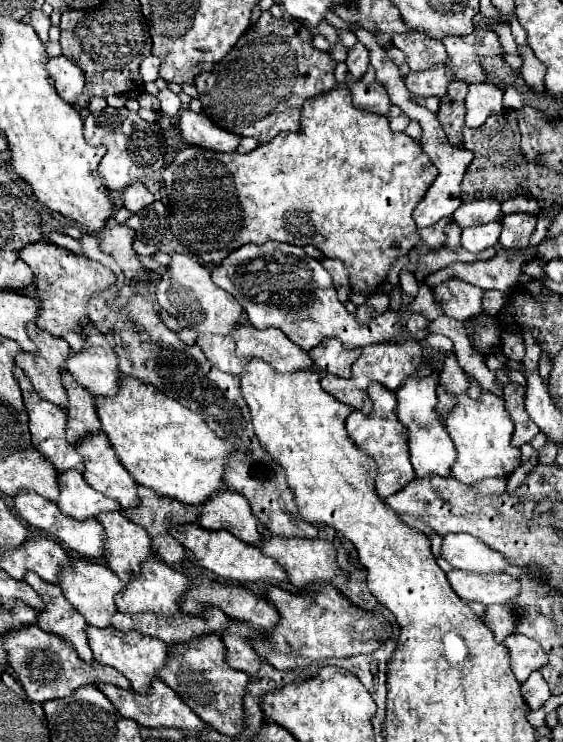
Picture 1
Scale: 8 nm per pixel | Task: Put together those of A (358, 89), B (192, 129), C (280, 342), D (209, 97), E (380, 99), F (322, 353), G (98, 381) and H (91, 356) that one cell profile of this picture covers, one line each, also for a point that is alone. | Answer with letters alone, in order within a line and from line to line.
A E
B
C
D
F
G H

